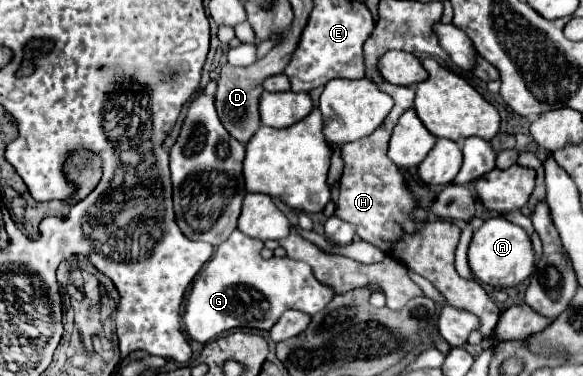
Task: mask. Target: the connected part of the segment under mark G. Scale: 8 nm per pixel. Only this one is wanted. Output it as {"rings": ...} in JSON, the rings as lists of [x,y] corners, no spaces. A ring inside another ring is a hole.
{"rings":[[[241,231],[231,233],[231,237],[215,249],[211,261],[197,273],[187,297],[183,323],[191,339],[207,343],[219,333],[239,327],[269,331],[287,309],[315,315],[333,299],[335,291],[319,283],[307,263],[289,257],[263,259],[261,249],[262,241],[251,239]]]}

